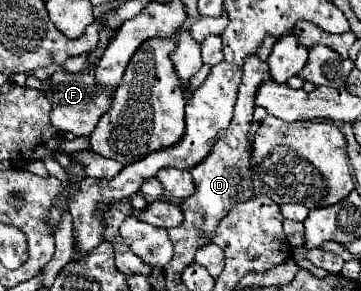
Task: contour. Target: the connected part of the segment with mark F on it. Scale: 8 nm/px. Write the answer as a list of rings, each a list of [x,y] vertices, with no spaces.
[[[55,72],[51,82],[37,84],[39,90],[45,92],[47,100],[51,102],[51,124],[61,130],[61,132],[73,132],[75,136],[89,136],[91,130],[95,128],[97,120],[105,114],[105,110],[111,104],[111,94],[107,98],[99,98],[99,90],[95,90],[95,80],[91,74],[65,74],[65,72]]]

